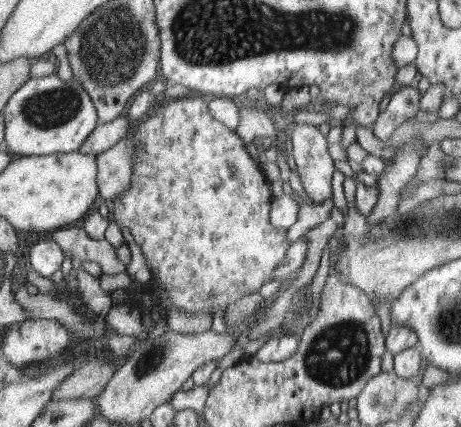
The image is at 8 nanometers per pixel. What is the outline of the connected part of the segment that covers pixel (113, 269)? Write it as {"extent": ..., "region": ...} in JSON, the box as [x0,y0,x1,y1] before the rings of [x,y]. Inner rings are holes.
{"extent":[52,228,127,274],"region":[[[83,228],[58,229],[52,234],[52,241],[78,263],[96,262],[103,274],[126,273],[127,266],[117,258],[117,250],[112,244],[105,238],[94,240],[88,237]]]}

